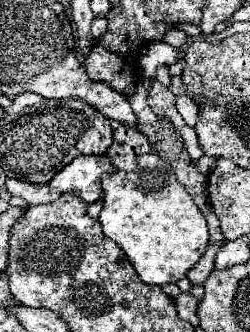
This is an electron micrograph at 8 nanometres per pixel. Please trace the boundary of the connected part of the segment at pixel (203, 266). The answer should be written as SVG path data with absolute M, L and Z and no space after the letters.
M208 243L204 255L202 255L200 261L188 271L186 277L188 277L192 283L202 285L202 281L204 281L204 279L212 273L212 269L214 269L214 257L216 257L216 253L218 253L220 249L222 249L220 243Z

